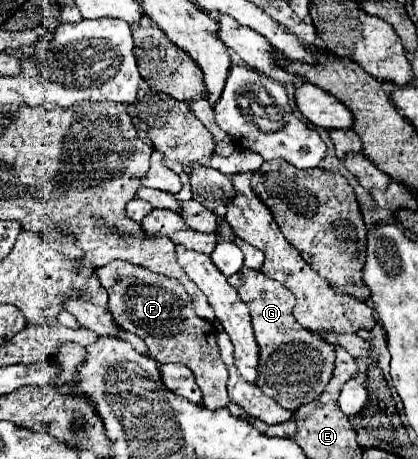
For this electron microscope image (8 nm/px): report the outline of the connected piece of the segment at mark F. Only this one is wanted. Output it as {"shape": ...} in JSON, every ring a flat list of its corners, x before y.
{"shape":[[113,261,97,269,97,275,101,285,109,293,109,311,115,323,119,323,119,327,123,327,125,331,141,337,149,347,151,359,159,363,187,365,203,391,203,405,207,409,227,407,227,367,221,361,215,341,215,325,207,319,201,319,193,311,193,301,189,299,189,293,181,287,181,283,177,283,177,279,145,271,145,267,137,267,135,263,125,261]]}

